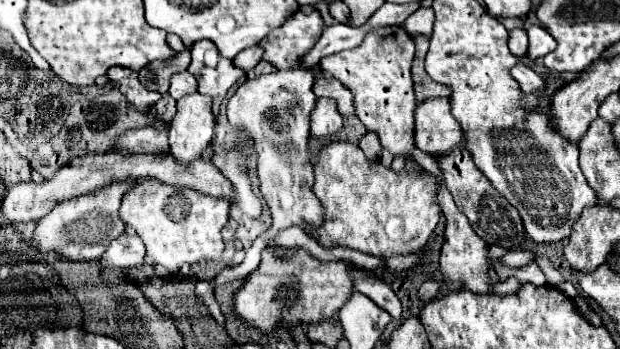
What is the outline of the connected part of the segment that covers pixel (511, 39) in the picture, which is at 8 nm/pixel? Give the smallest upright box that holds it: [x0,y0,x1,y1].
[508,27,532,63]

